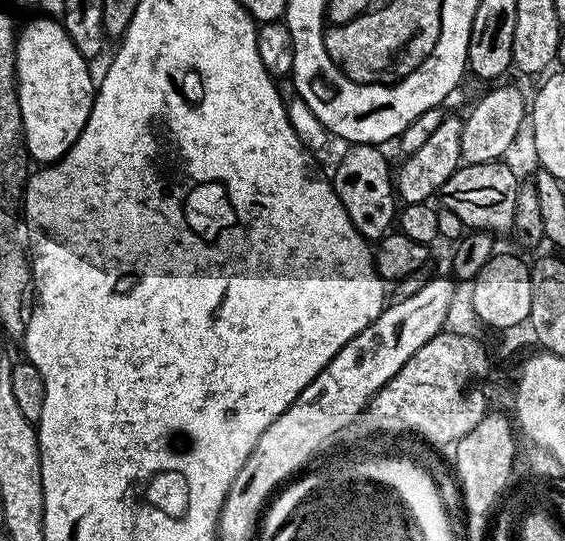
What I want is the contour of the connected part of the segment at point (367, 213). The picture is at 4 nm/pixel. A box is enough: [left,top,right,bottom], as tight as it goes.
[331,144,397,243]

